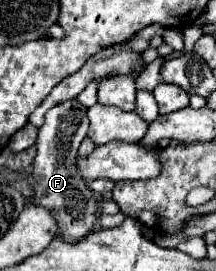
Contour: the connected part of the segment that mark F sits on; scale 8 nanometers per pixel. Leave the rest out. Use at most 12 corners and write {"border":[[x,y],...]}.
{"border":[[78,99],[38,131],[32,185],[62,239],[96,229],[94,191],[74,159],[88,133]]}

